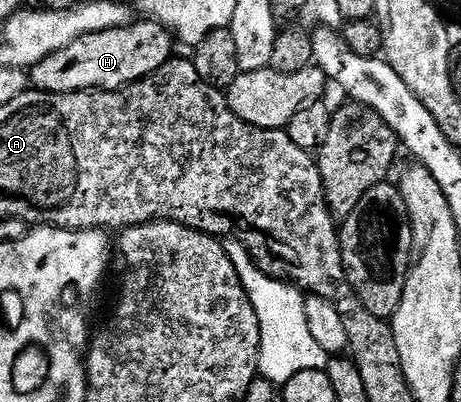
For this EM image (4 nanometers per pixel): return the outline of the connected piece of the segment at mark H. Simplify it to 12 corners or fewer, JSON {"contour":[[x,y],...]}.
{"contour":[[161,23],[79,37],[28,68],[50,95],[119,91],[174,58]]}

